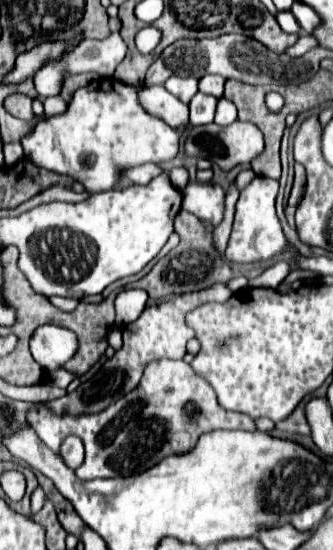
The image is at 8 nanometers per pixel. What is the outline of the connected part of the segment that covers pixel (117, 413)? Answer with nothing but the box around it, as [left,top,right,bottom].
[27,360,255,480]

